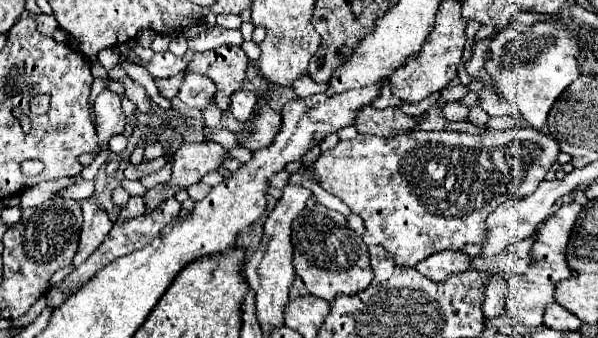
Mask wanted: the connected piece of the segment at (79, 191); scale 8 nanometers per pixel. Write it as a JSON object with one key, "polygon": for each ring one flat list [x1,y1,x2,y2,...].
{"polygon":[[83,181,79,184,74,184,62,191,60,191,54,199,65,201,67,199,82,200,93,195,94,181]]}

